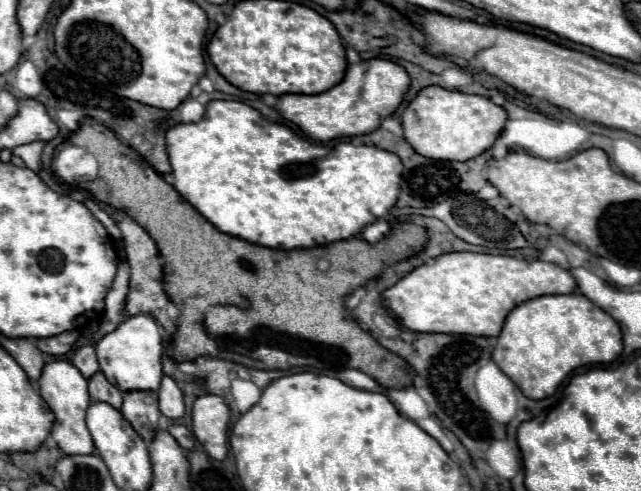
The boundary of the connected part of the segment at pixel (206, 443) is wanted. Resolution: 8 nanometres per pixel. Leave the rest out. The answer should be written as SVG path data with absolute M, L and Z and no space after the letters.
M204 394L196 398L192 406L192 432L214 460L224 460L228 454L228 422L230 422L230 408L224 404L224 398L216 394Z

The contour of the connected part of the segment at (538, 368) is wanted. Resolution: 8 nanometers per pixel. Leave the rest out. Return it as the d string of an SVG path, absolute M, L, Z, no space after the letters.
M582 294L538 296L516 306L498 336L492 360L526 398L552 396L566 376L586 364L608 364L622 354L620 326Z

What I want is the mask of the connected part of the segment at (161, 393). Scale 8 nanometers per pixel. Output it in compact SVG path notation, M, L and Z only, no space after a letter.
M170 376L162 378L160 390L158 390L158 404L160 404L160 412L168 418L184 416L184 394Z

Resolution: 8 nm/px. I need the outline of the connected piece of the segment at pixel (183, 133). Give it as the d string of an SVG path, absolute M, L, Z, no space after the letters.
M212 100L206 106L206 114L200 122L192 124L176 124L166 132L166 150L170 156L172 164L172 174L174 174L174 188L208 220L212 222L220 232L242 238L252 244L260 244L266 248L282 248L282 250L292 250L292 248L312 248L312 246L322 246L338 240L346 240L350 236L356 236L364 230L364 226L372 224L380 216L384 216L398 198L400 192L400 178L402 178L402 162L396 154L376 148L376 146L354 146L350 142L336 142L332 146L324 144L312 144L310 140L298 136L292 128L284 124L274 124L266 122L262 114L254 108L250 108L244 102L238 100Z

